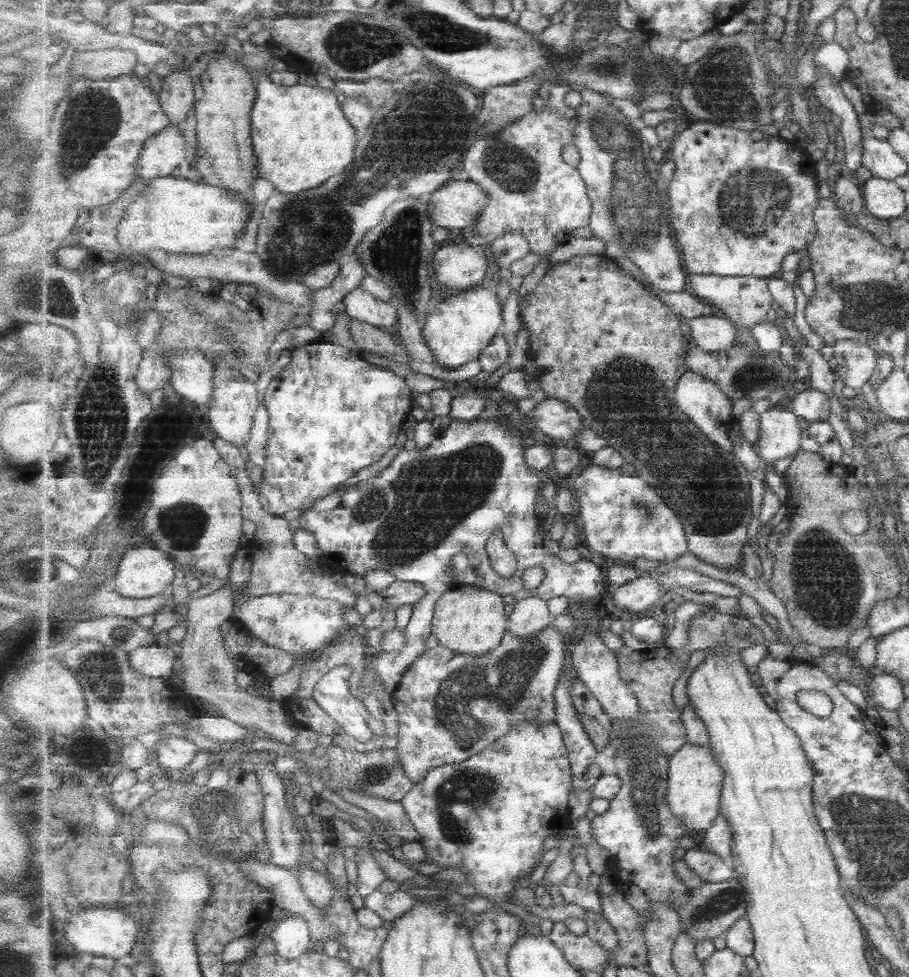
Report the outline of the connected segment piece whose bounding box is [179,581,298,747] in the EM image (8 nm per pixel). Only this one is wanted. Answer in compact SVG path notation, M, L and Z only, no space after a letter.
M228 581L212 594L190 599L182 608L187 627L186 635L179 644L182 647L183 689L187 695L214 706L222 717L235 721L237 725L292 747L298 732L287 723L283 704L268 696L263 697L259 692L247 692L245 679L225 646L222 626L234 616L236 593L229 587Z

